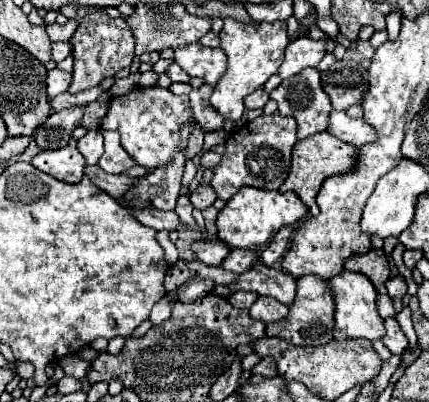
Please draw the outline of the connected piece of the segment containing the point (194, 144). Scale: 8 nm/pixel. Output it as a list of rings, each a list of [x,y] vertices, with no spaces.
[[[195,126],[191,138],[189,138],[189,144],[185,148],[185,154],[187,154],[187,160],[193,160],[199,152],[201,152],[201,146],[203,146],[203,130],[199,126]]]

